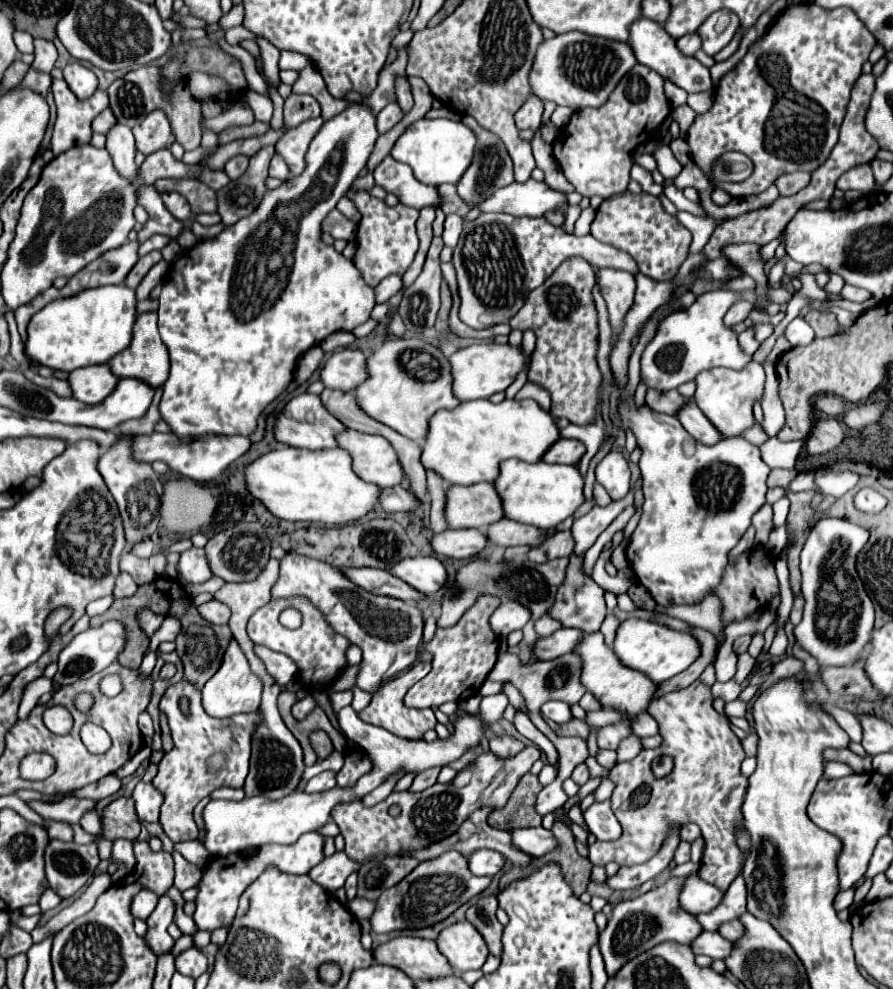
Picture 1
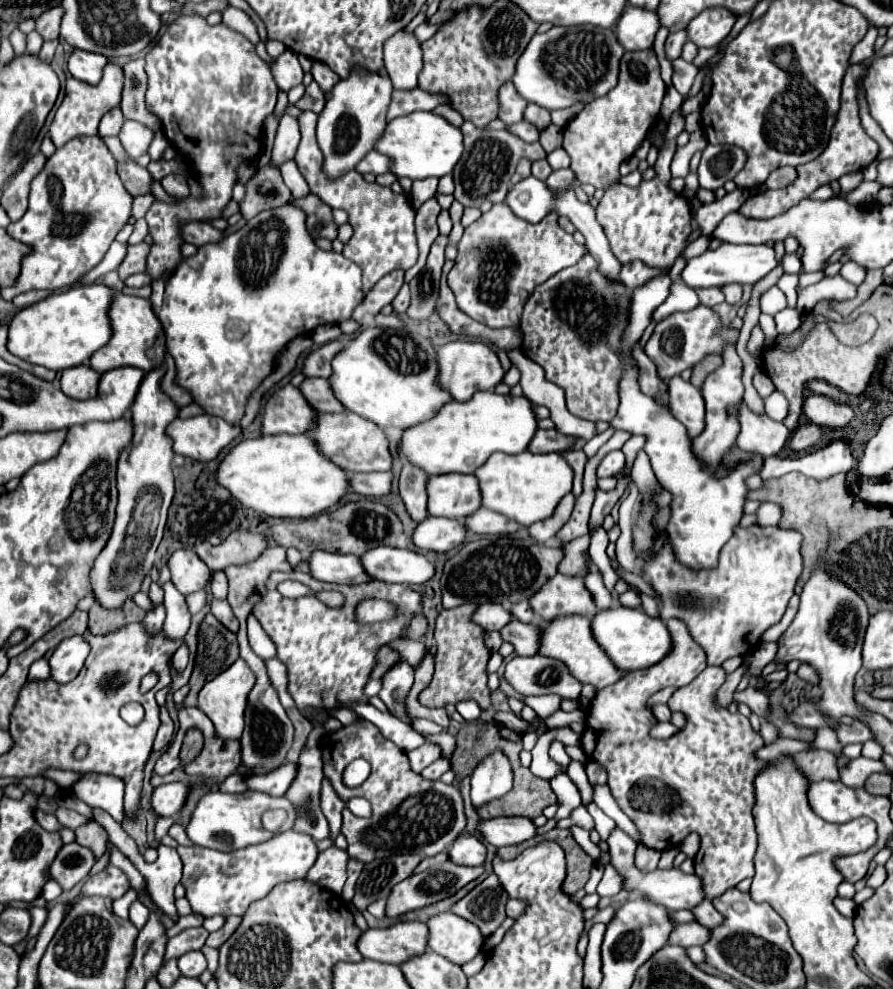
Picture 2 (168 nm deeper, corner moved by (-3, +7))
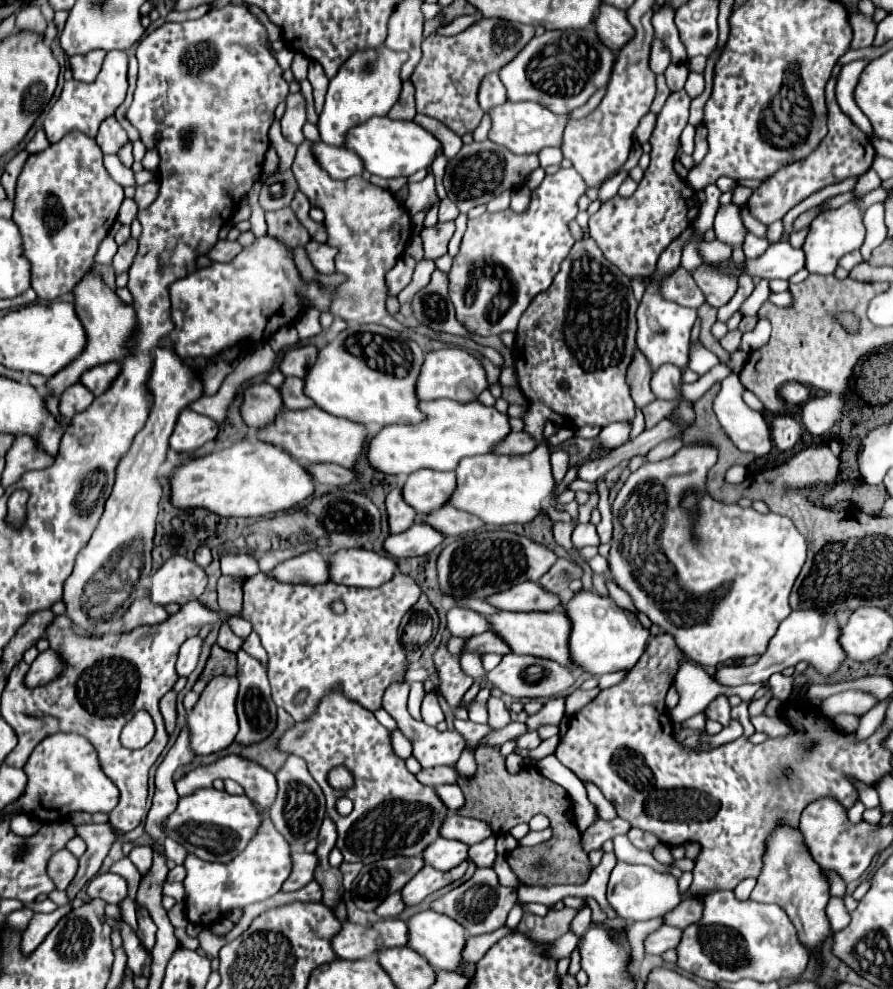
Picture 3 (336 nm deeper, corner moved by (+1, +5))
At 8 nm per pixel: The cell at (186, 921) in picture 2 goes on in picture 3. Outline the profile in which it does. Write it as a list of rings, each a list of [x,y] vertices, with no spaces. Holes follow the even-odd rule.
[[[124,857],[124,859],[120,859],[118,863],[114,863],[114,865],[110,867],[110,871],[122,875],[122,877],[128,881],[128,893],[130,893],[132,899],[136,899],[140,883],[140,871],[136,869],[136,865],[134,865],[128,857]]]

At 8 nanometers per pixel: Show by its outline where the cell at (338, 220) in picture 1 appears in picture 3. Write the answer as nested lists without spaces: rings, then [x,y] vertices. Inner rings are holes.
[[[290,207],[266,213],[266,223],[268,223],[270,235],[278,237],[280,241],[292,247],[306,247],[306,243],[310,241],[306,227],[298,221],[296,213]]]

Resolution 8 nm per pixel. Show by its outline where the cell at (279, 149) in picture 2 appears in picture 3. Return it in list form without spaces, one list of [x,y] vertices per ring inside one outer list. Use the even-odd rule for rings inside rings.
[[[300,93],[286,97],[286,113],[282,117],[282,135],[286,141],[300,145],[304,141],[302,125],[306,123],[304,97]]]

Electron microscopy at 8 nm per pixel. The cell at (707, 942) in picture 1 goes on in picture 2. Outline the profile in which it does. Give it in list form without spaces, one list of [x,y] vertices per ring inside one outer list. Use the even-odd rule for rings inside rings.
[[[678,923],[670,937],[668,937],[668,945],[680,945],[680,947],[692,947],[692,945],[704,945],[706,937],[710,937],[708,929],[702,929],[702,925],[698,923]]]

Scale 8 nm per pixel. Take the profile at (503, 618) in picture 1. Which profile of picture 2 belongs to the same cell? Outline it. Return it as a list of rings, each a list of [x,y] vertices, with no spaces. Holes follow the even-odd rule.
[[[482,603],[476,607],[476,611],[472,613],[472,623],[480,625],[482,629],[494,629],[494,631],[500,631],[502,625],[506,625],[508,621],[512,619],[510,611],[506,611],[504,607],[500,605],[494,605],[494,603]]]

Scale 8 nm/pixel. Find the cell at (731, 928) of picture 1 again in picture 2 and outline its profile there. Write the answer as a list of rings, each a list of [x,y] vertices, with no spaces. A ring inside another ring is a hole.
[[[700,901],[694,909],[692,909],[692,913],[694,913],[694,921],[696,923],[700,923],[700,925],[704,925],[704,927],[714,927],[714,925],[718,925],[718,921],[722,919],[722,915],[714,909],[714,905],[710,903],[710,901]]]

